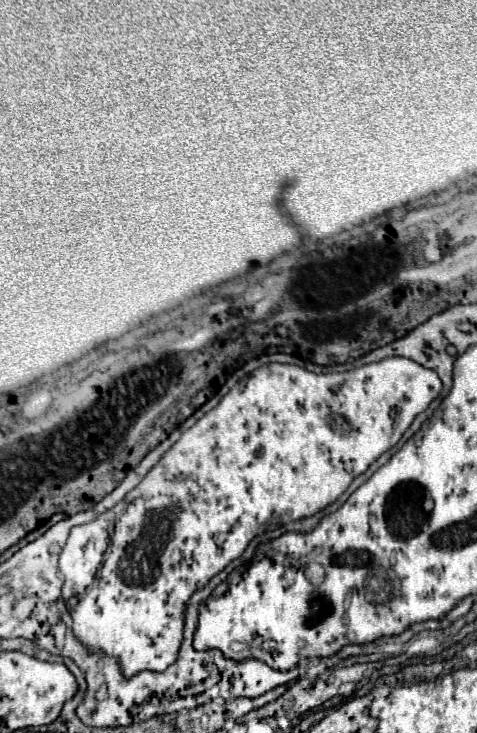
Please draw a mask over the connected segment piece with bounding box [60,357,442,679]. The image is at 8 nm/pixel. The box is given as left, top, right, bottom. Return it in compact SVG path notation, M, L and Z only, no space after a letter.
M388 357L382 359L380 363L370 363L362 365L358 369L346 371L346 373L326 373L326 375L316 375L310 373L302 367L296 365L282 365L282 363L270 363L258 367L248 379L240 381L236 387L230 389L230 393L212 409L208 411L198 423L182 433L182 437L168 449L162 459L146 473L146 477L136 485L122 503L118 503L112 511L102 513L94 521L86 525L78 525L70 531L70 537L66 541L66 547L60 553L60 571L64 573L64 587L62 587L62 597L66 603L66 609L74 621L72 631L74 637L88 649L96 653L106 653L108 657L114 657L120 665L120 671L126 679L134 677L140 671L154 671L162 673L166 667L170 667L178 659L178 651L184 639L184 617L186 617L186 603L190 597L208 585L208 581L218 575L230 561L240 557L248 543L270 531L276 529L278 525L292 523L304 517L312 517L314 513L322 511L324 507L332 505L358 477L368 469L372 461L376 461L384 451L394 447L404 431L410 427L416 415L428 409L428 405L440 395L442 391L442 381L436 375L436 371L406 359L406 357Z

